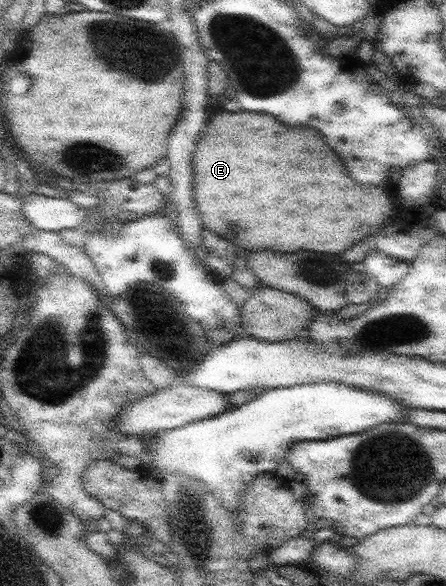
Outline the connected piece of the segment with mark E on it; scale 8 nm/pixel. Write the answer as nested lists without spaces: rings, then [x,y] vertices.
[[[218,112],[216,116],[209,118],[205,126],[206,130],[200,135],[196,152],[194,152],[194,198],[200,210],[203,226],[212,232],[220,234],[227,241],[230,240],[236,246],[242,246],[246,252],[256,252],[264,248],[272,248],[276,252],[296,252],[296,250],[312,250],[312,252],[330,252],[340,254],[348,250],[352,244],[360,242],[364,236],[376,232],[380,234],[380,225],[389,223],[394,214],[394,202],[390,198],[391,188],[372,188],[372,186],[360,186],[352,182],[348,176],[348,170],[344,168],[344,162],[330,150],[324,136],[318,130],[312,128],[298,128],[290,130],[270,114],[248,114],[248,112]]]

